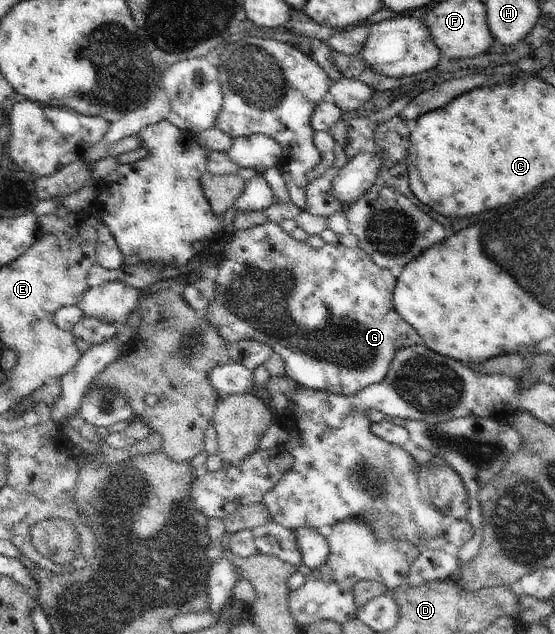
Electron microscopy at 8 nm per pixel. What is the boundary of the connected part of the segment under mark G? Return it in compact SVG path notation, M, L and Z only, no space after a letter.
M268 221L249 229L240 229L231 232L228 244L222 254L222 260L217 273L213 276L216 281L214 300L204 310L208 322L217 328L218 334L230 343L254 339L273 348L273 352L284 359L285 374L298 384L312 390L338 393L341 395L355 395L363 388L384 380L388 372L392 357L397 350L422 344L420 335L410 326L395 309L393 292L397 283L397 275L386 267L378 266L359 246L350 248L343 244L325 244L320 249L314 249L306 241L296 241L280 225Z

